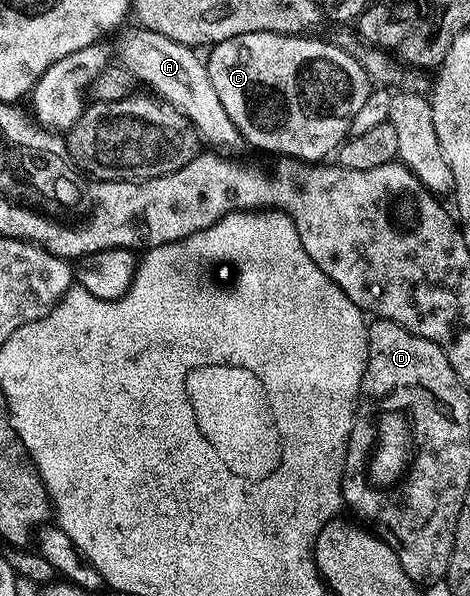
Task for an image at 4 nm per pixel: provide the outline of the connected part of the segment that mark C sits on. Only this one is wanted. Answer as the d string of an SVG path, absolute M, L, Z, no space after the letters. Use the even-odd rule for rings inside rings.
M251 32L250 34L238 34L234 38L226 38L222 42L211 45L207 53L206 63L210 82L214 82L214 91L218 93L218 99L222 101L222 107L226 109L226 114L230 114L230 122L240 131L241 136L249 145L261 148L264 152L277 152L280 156L293 156L296 160L320 160L323 156L328 156L337 151L340 145L348 139L352 132L354 114L358 114L358 109L362 107L362 102L366 102L370 91L370 81L365 74L364 68L360 65L359 59L355 55L343 52L336 44L327 44L324 40L311 40L313 37L308 34L299 36L283 36L277 32Z

